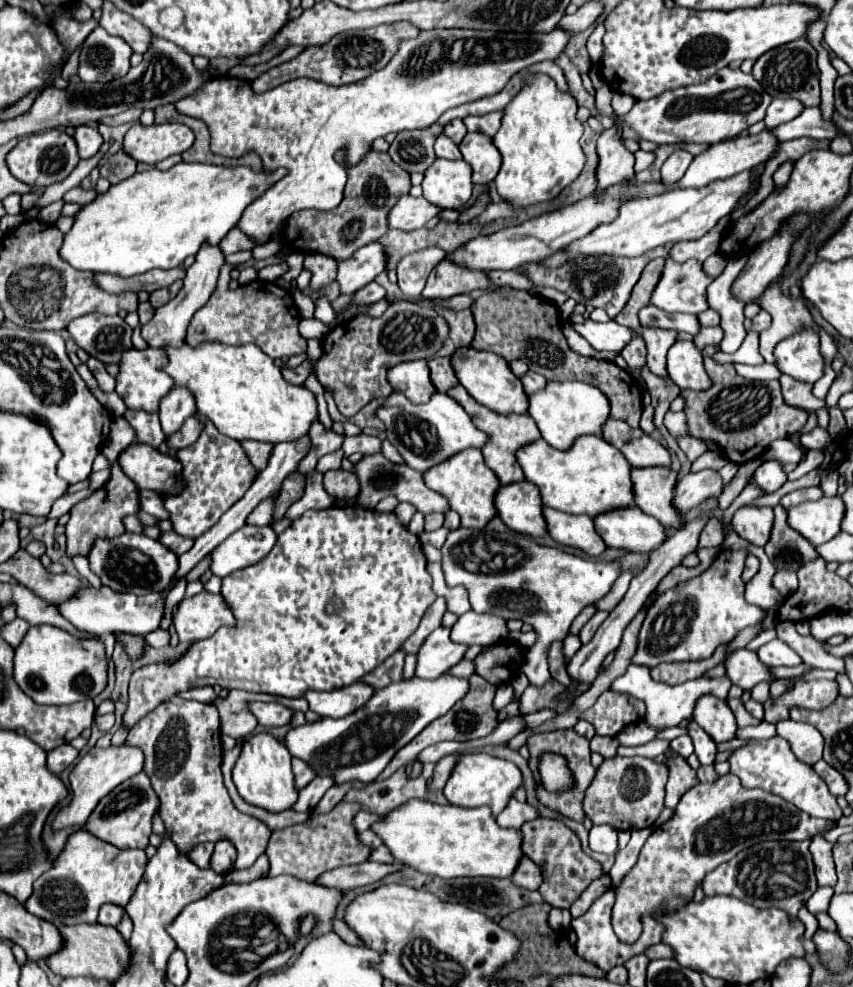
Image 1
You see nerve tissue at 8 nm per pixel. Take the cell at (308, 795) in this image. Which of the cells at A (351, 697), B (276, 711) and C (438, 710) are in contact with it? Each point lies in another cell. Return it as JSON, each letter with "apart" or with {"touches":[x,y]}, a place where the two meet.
{"A":"apart","B":"apart","C":{"touches":[328,774]}}

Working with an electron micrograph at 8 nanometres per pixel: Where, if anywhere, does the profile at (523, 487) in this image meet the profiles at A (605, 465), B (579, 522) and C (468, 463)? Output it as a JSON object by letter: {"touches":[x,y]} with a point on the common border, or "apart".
{"A":{"touches":[537,489]},"B":{"touches":[544,520]},"C":{"touches":[493,500]}}

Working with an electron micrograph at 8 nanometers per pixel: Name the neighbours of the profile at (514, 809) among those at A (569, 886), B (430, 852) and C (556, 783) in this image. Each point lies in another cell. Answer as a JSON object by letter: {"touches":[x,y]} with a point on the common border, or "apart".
{"A":{"touches":[528,820]},"B":{"touches":[505,826]},"C":"apart"}

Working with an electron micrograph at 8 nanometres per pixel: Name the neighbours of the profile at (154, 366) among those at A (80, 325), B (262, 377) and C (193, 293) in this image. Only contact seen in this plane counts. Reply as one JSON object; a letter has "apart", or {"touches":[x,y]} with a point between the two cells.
{"A":{"touches":[122,353]},"B":{"touches":[166,365]},"C":{"touches":[156,347]}}

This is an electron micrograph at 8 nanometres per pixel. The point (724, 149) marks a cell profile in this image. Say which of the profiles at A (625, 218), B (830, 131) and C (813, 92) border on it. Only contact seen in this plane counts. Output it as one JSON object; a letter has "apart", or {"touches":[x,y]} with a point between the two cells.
{"A":{"touches":[716,179]},"B":{"touches":[776,136]},"C":"apart"}

